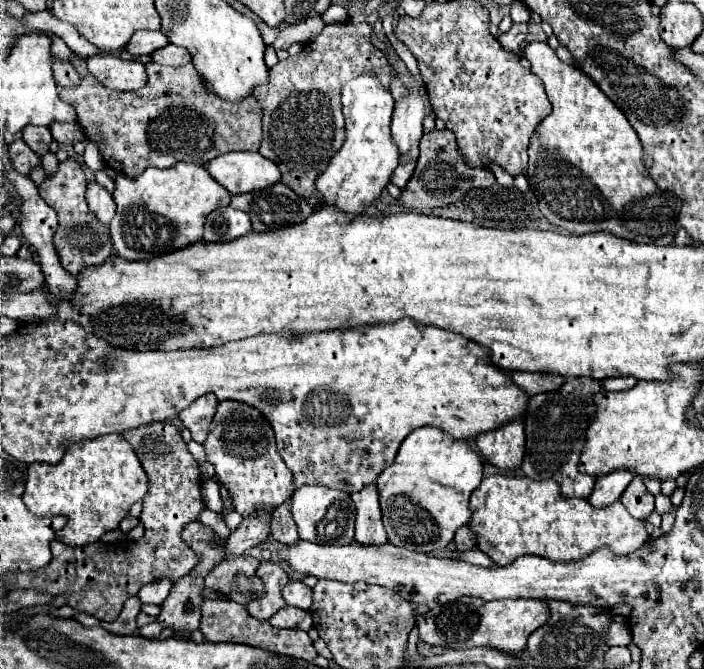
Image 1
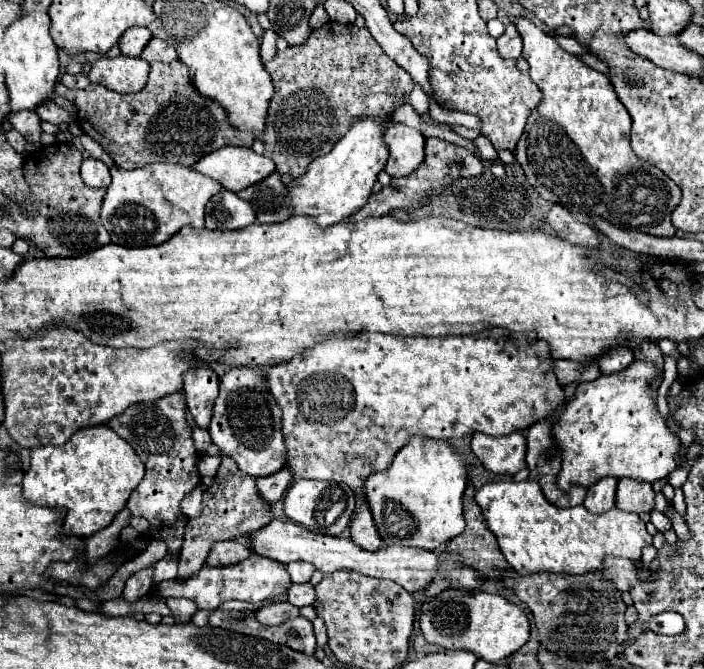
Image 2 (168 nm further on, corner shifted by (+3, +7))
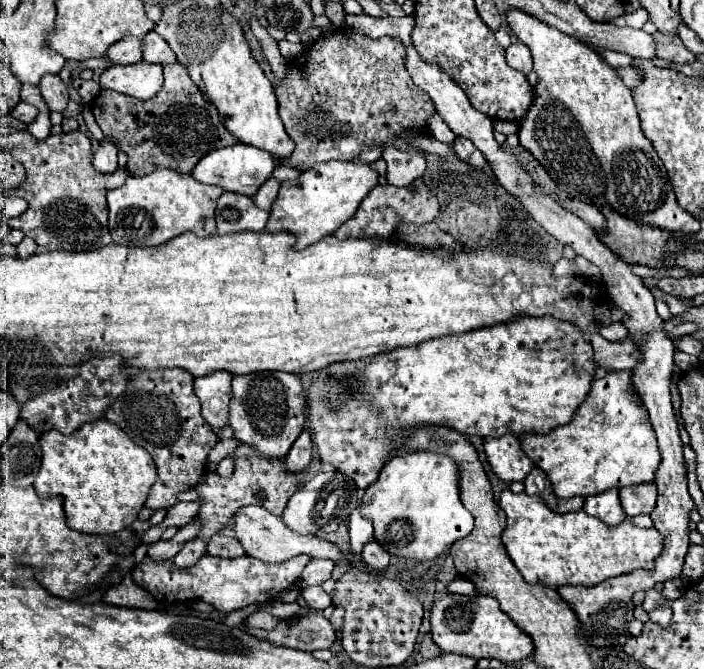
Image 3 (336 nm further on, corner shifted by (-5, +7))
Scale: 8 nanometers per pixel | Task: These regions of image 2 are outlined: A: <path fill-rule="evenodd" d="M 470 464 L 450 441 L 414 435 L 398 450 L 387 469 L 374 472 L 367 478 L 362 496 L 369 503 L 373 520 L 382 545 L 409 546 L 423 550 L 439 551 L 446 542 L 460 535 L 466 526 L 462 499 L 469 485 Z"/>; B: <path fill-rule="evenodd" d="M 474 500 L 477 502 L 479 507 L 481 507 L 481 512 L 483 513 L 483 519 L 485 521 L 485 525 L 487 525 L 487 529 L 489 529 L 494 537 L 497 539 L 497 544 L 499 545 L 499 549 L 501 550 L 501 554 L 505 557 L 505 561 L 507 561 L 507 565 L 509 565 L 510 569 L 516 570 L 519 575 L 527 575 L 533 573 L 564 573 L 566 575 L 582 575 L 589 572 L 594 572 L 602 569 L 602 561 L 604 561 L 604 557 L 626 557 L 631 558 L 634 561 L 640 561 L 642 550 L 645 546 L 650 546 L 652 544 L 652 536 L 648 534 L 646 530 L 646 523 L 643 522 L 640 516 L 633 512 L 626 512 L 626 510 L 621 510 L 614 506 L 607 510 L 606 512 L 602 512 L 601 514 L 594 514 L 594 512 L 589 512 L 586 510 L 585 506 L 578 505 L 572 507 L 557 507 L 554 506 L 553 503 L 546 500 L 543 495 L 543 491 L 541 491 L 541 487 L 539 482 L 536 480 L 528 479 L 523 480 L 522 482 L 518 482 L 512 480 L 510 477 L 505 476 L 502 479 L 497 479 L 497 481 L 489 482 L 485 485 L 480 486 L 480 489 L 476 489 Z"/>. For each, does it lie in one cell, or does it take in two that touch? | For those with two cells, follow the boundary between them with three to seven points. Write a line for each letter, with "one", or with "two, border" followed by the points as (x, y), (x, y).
A: one
B: one

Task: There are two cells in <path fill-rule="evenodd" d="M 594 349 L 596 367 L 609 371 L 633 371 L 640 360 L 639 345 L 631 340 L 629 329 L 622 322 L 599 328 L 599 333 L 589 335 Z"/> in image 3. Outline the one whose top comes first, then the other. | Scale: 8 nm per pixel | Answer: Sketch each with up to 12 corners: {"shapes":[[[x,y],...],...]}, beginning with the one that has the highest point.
{"shapes":[[[622,322],[599,328],[599,334],[610,342],[629,335]],[[589,335],[596,367],[633,371],[639,345],[630,335],[618,342]]]}

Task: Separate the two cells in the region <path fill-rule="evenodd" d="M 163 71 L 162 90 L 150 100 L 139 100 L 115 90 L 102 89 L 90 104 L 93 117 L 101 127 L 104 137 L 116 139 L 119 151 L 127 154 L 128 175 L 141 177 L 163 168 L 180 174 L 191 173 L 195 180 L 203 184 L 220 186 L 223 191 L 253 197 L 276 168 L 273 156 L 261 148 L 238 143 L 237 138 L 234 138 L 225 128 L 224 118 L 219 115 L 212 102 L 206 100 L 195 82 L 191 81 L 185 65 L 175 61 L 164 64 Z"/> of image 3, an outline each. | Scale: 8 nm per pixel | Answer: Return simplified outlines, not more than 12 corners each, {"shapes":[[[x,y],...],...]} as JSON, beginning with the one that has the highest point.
{"shapes":[[[185,65],[139,100],[102,89],[90,104],[130,176],[190,174],[238,144]],[[238,143],[212,150],[190,173],[203,184],[253,197],[276,161]]]}

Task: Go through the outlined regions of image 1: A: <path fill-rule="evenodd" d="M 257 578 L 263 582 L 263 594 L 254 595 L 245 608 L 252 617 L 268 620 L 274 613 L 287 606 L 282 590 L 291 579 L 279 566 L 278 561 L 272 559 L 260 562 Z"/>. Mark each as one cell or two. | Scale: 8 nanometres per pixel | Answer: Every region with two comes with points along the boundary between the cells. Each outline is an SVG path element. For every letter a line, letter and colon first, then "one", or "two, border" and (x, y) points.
A: one

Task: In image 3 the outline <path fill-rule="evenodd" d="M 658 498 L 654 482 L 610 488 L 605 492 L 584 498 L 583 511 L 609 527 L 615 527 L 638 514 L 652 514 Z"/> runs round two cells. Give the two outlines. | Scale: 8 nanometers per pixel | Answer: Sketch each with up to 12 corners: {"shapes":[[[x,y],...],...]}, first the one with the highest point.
{"shapes":[[[654,482],[619,489],[626,516],[652,514],[658,498]],[[619,489],[584,498],[585,513],[615,527],[628,518]]]}

